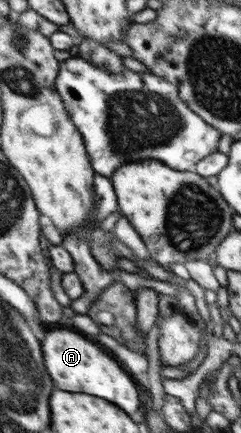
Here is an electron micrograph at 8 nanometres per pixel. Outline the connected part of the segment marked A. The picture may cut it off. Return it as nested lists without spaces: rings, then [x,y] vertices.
[[[68,325],[63,328],[67,328],[67,330],[61,330],[61,328],[53,330],[41,342],[45,368],[51,374],[55,388],[65,390],[65,392],[83,392],[83,394],[105,398],[105,400],[113,402],[115,406],[119,406],[121,410],[125,410],[127,414],[141,412],[139,410],[141,408],[139,392],[137,392],[137,386],[131,380],[131,376],[111,356],[101,352],[99,346],[95,346],[93,342],[75,334],[75,330]]]

